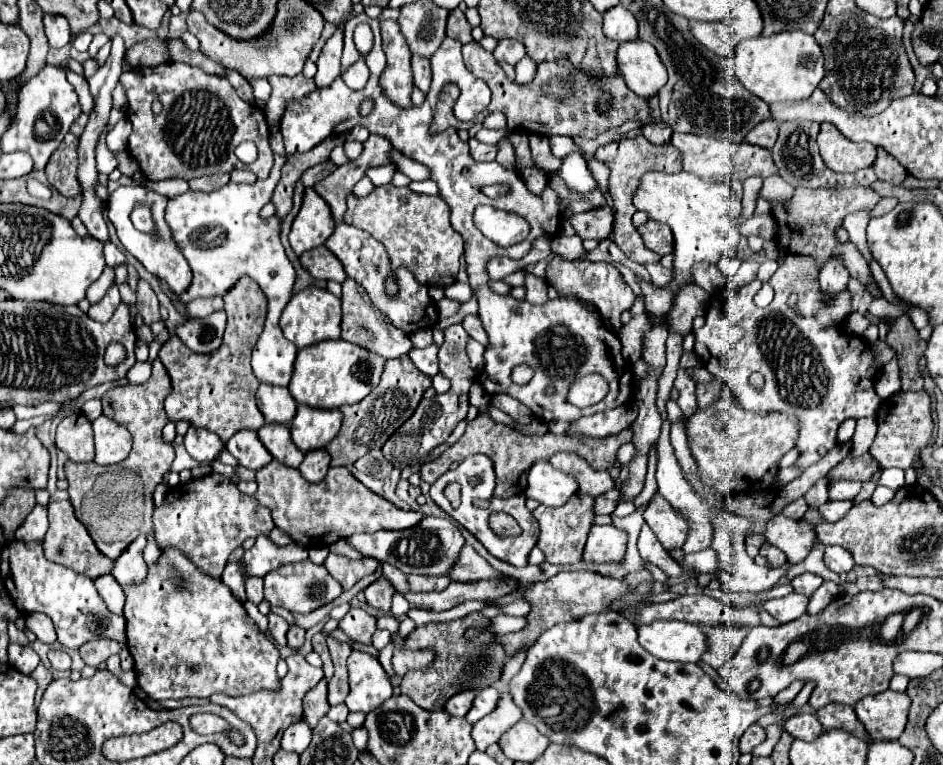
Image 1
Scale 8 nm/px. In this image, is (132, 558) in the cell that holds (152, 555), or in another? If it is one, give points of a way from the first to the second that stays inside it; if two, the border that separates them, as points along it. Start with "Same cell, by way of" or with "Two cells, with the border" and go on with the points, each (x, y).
Two cells, with the border (146, 536), (147, 544), (143, 551), (143, 557), (145, 563), (148, 566)

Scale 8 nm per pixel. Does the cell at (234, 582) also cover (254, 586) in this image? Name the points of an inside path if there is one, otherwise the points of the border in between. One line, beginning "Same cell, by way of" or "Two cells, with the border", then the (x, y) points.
Two cells, with the border (244, 575), (244, 588), (246, 591), (246, 598), (248, 600)

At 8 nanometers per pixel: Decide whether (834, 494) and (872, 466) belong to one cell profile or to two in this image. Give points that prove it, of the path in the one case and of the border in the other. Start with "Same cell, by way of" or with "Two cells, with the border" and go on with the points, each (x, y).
Two cells, with the border (828, 484), (831, 484), (832, 482), (839, 482), (840, 480), (853, 480), (862, 482)

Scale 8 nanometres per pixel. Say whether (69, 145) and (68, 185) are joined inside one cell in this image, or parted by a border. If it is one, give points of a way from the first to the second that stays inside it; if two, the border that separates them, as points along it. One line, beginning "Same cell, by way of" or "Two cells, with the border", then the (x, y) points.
Same cell, by way of (62, 164)

